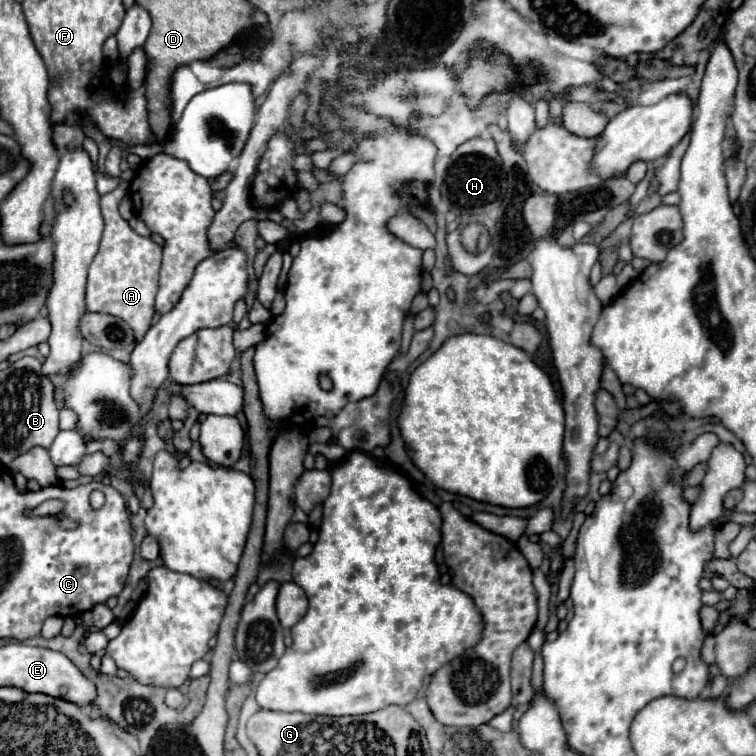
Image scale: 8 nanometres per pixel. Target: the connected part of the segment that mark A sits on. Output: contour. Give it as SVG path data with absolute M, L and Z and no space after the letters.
M121 181L119 187L101 197L101 213L105 219L105 231L101 237L99 251L89 265L87 277L87 311L109 313L121 317L137 335L137 341L147 333L151 319L155 315L155 295L159 283L159 267L161 267L161 245L153 243L149 237L137 235L129 223L119 215L119 201L127 195L129 183Z

